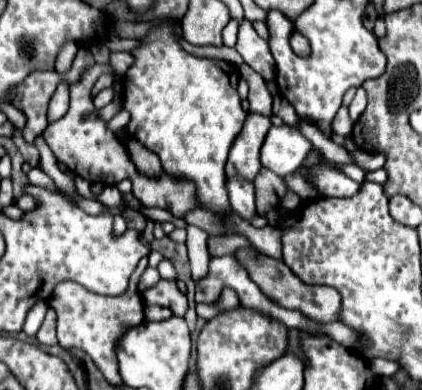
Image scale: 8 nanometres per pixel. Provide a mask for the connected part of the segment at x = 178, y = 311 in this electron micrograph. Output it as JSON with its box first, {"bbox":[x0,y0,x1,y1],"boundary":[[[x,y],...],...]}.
{"bbox":[142,281,188,317],"boundary":[[[160,281],[152,289],[144,291],[142,295],[144,295],[144,303],[146,305],[168,307],[176,317],[184,317],[186,315],[186,309],[188,309],[186,295],[182,295],[178,291],[178,287],[176,287],[174,281]]]}

